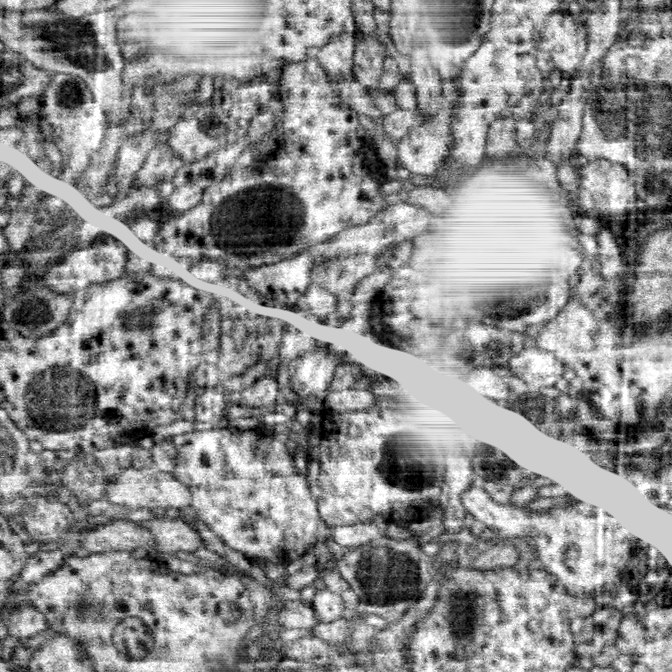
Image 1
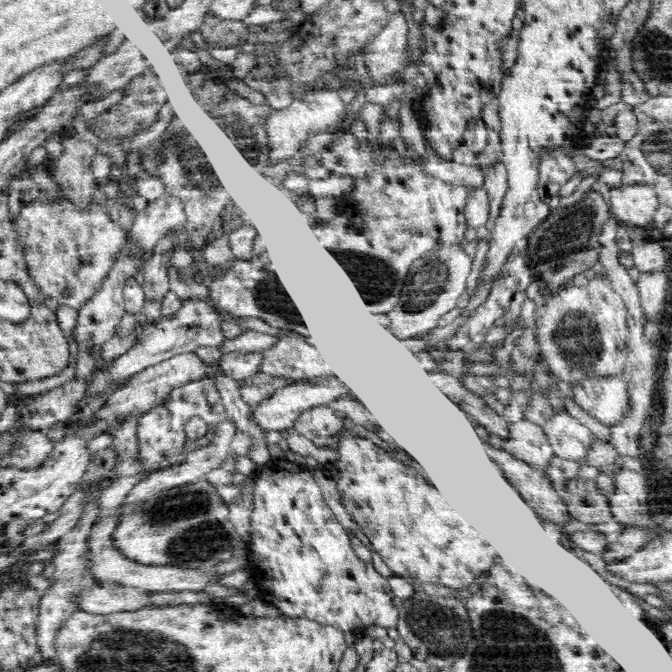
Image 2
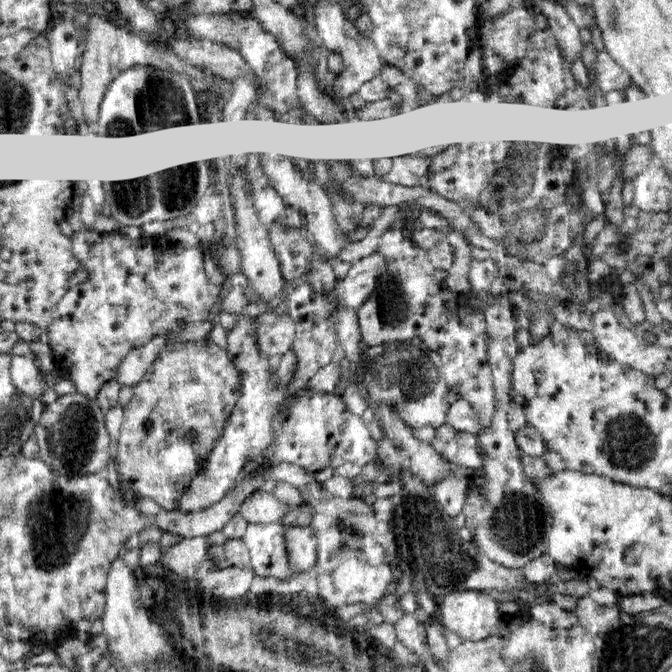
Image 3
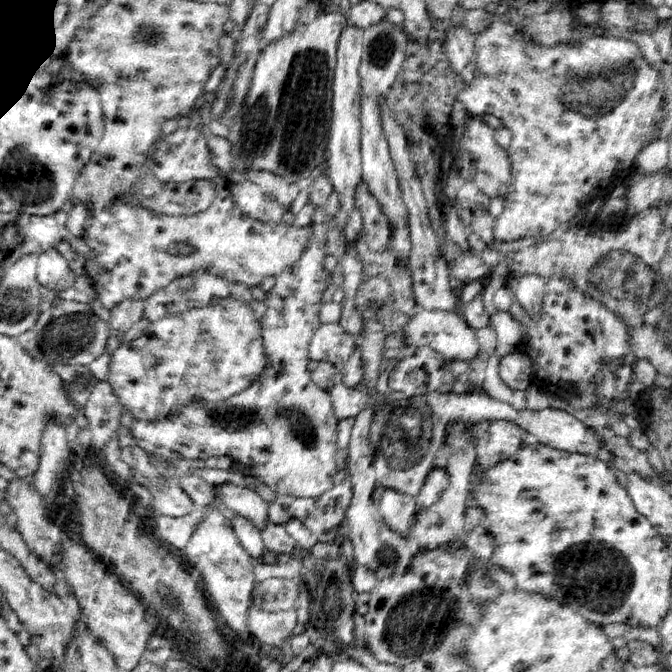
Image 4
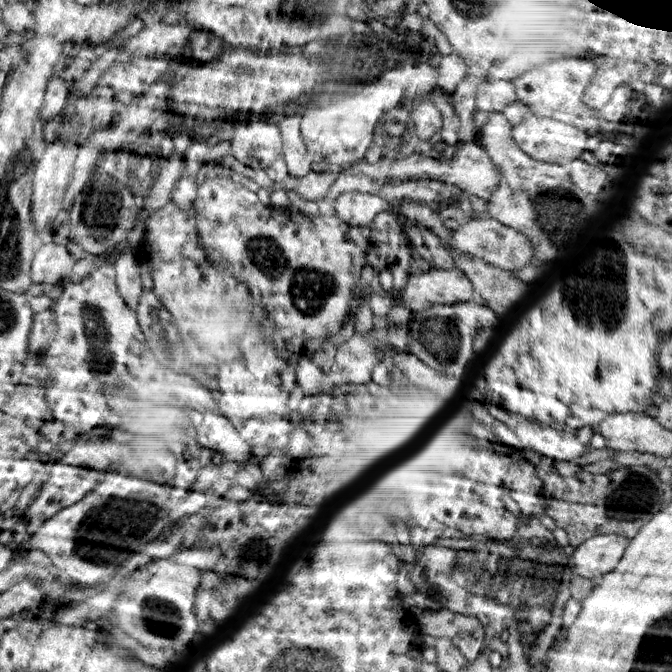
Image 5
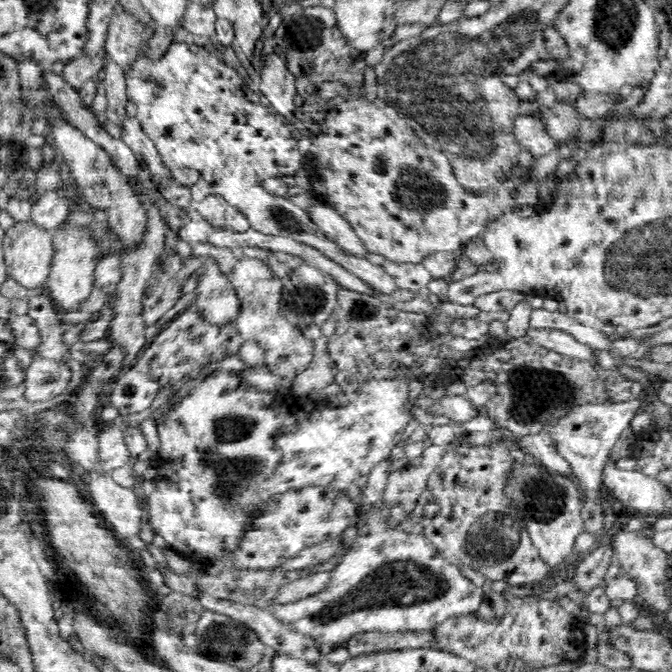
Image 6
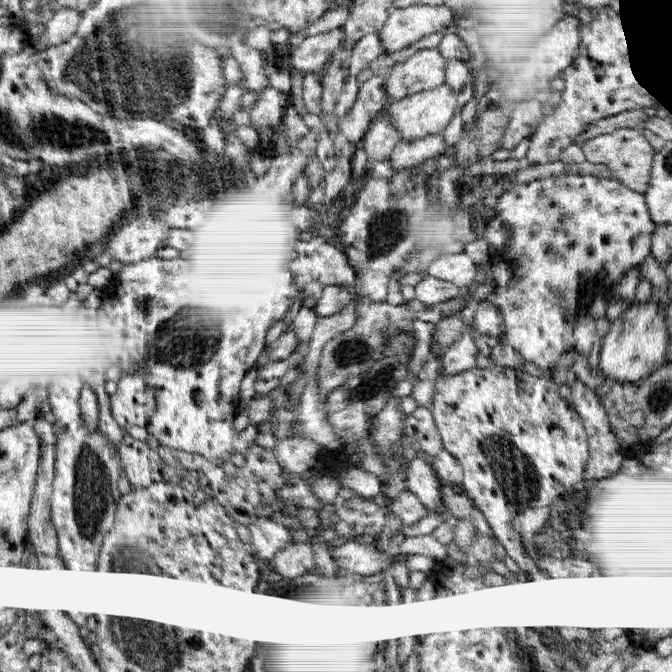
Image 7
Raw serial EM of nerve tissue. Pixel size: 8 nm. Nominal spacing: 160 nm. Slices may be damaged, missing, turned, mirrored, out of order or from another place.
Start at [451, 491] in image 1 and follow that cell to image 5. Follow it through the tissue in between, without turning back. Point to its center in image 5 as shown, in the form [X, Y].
[468, 169]

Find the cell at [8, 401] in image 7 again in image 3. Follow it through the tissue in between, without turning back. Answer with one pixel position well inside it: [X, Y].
[29, 380]

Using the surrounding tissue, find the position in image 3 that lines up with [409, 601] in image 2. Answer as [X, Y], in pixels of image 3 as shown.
[97, 413]

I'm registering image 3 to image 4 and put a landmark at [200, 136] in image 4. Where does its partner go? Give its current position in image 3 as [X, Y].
[87, 207]

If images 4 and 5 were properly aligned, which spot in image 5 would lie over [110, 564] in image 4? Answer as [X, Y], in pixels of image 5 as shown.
[272, 39]

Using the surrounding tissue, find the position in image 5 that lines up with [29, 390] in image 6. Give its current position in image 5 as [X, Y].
[386, 108]

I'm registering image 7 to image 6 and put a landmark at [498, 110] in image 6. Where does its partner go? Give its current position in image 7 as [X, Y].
[591, 563]

